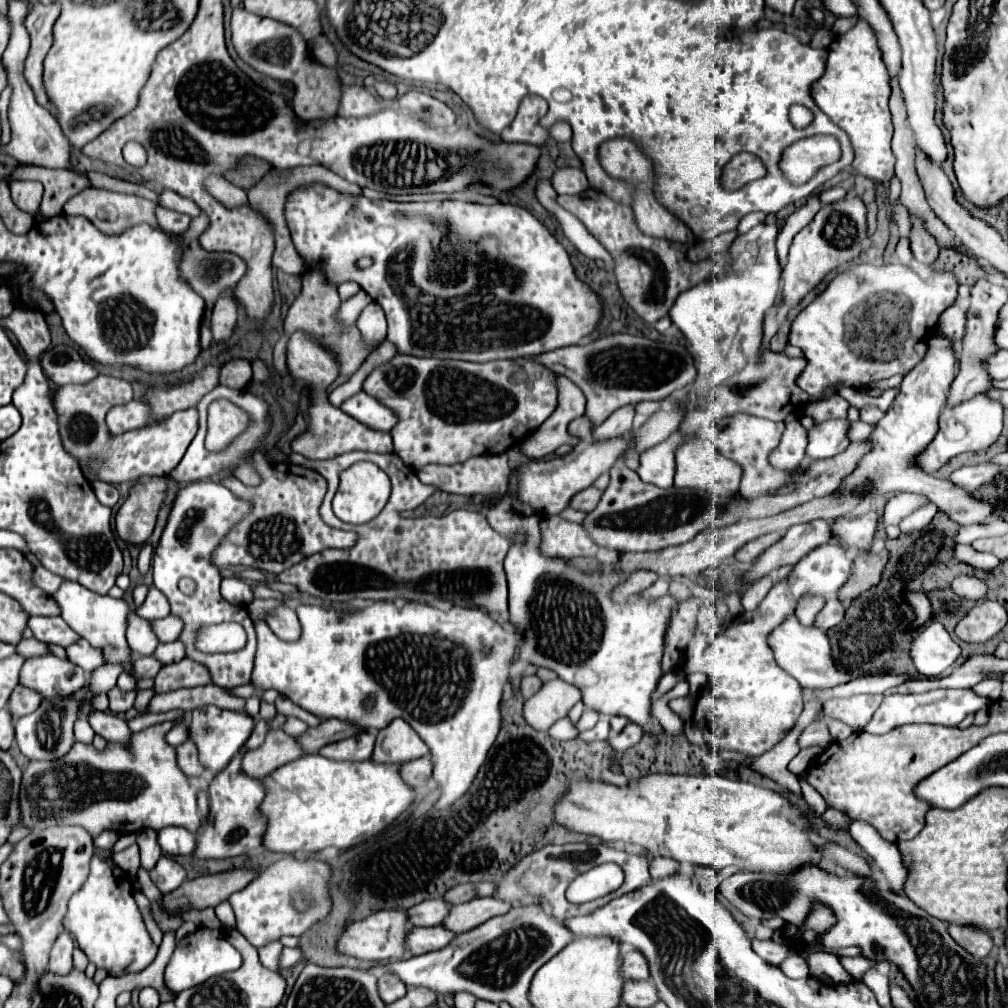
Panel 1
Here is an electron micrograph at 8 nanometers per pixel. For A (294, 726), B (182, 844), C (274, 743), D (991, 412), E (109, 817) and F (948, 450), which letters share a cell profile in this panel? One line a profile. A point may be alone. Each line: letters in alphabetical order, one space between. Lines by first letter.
A
B
C
D F
E

